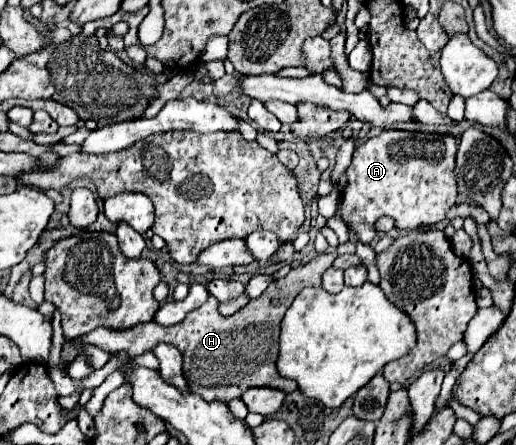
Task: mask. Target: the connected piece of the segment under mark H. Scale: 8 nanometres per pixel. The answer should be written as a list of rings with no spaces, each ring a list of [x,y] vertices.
[[[351,240],[338,245],[335,250],[319,254],[311,262],[301,264],[287,276],[271,282],[269,288],[259,298],[249,300],[245,308],[241,308],[237,314],[229,318],[223,318],[217,312],[217,300],[209,296],[205,304],[191,310],[181,322],[173,326],[159,326],[157,322],[149,322],[139,324],[137,328],[129,328],[129,332],[109,332],[107,328],[97,328],[81,336],[81,340],[89,340],[89,344],[97,344],[99,348],[105,348],[109,352],[123,350],[131,358],[141,356],[143,352],[155,348],[159,342],[169,342],[183,356],[183,376],[187,380],[189,390],[199,394],[207,402],[211,400],[229,402],[233,398],[239,398],[241,392],[253,386],[273,386],[289,394],[297,390],[297,384],[293,384],[293,380],[277,376],[275,368],[279,348],[279,322],[283,320],[283,314],[287,312],[295,296],[301,292],[301,288],[305,286],[321,288],[323,272],[333,264],[337,256],[343,254],[355,254],[355,244]]]

